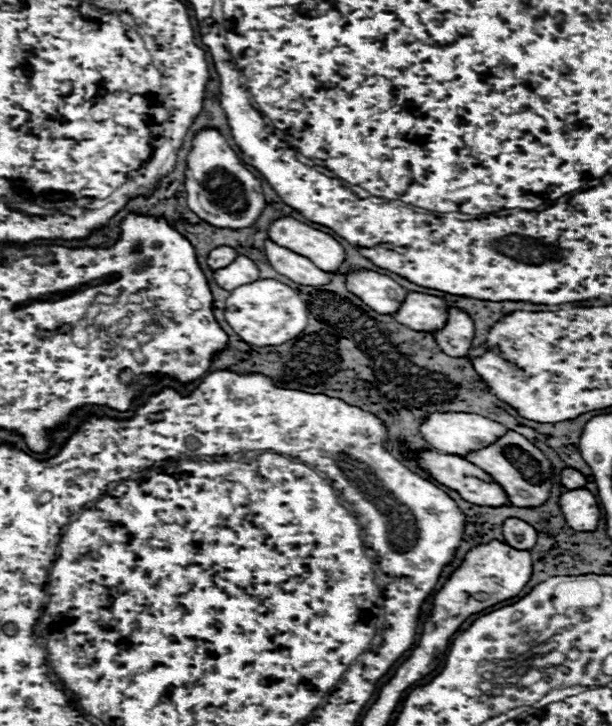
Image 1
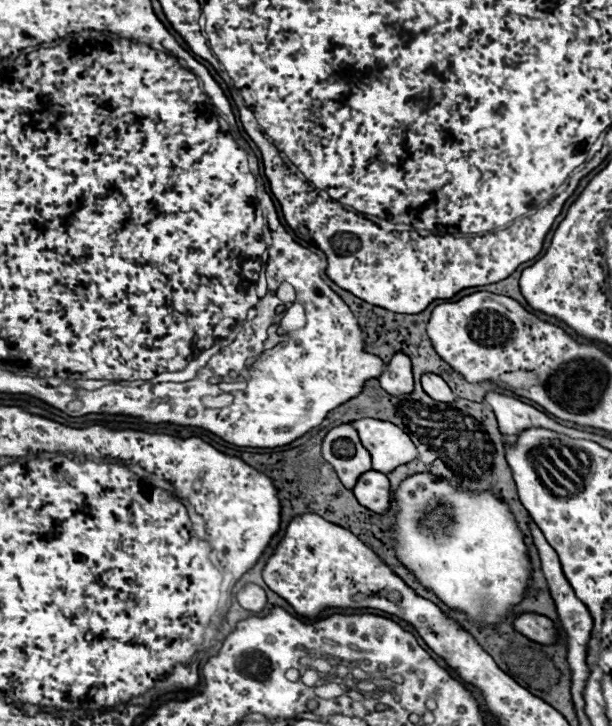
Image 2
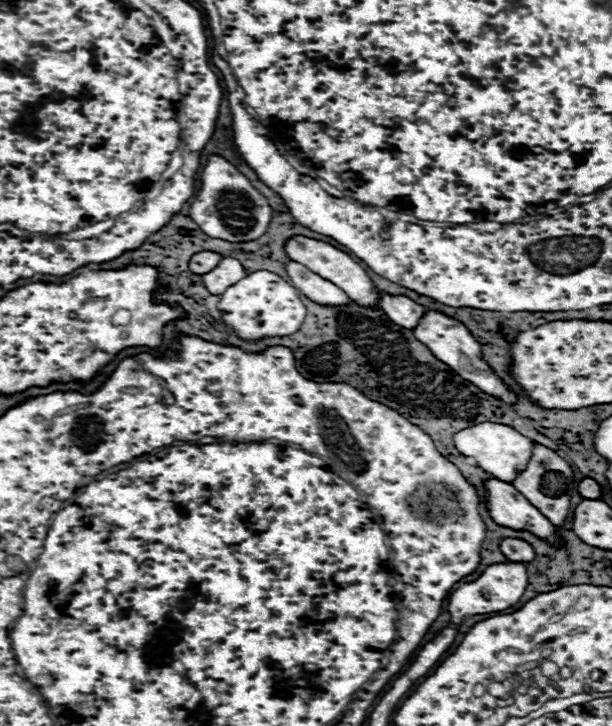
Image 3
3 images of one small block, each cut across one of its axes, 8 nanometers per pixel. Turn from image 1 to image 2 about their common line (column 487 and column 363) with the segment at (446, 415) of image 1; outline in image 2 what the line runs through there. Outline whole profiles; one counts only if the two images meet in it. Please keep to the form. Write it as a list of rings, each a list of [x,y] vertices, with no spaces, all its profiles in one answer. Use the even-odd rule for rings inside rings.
[[[360,418],[352,420],[350,424],[358,430],[360,442],[372,456],[372,468],[378,472],[388,474],[396,466],[408,464],[418,456],[410,436],[392,422]]]

